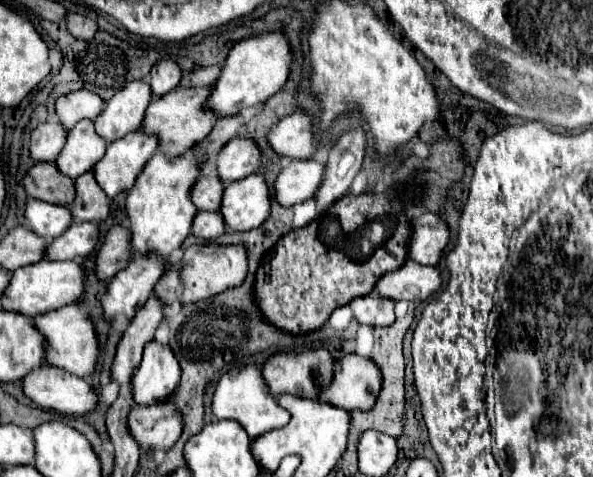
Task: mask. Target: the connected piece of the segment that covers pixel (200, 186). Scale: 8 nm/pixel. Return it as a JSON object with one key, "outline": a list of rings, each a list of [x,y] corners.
{"outline":[[[202,173],[190,189],[190,201],[198,211],[216,211],[222,203],[222,181],[216,173]]]}

